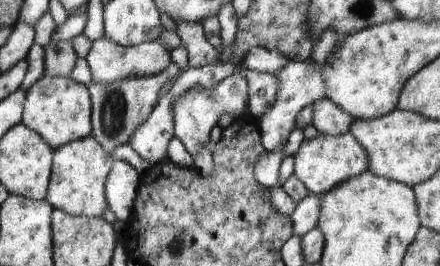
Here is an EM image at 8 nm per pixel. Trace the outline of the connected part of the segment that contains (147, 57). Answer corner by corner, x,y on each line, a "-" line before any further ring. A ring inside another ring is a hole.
162,32
160,37
154,42
126,48
114,44
106,37
93,42
92,48
85,58
91,70
91,84
107,85
127,78
151,77
162,72
172,62
170,50
168,50
166,45
166,42
168,42
166,36
170,36
170,34

